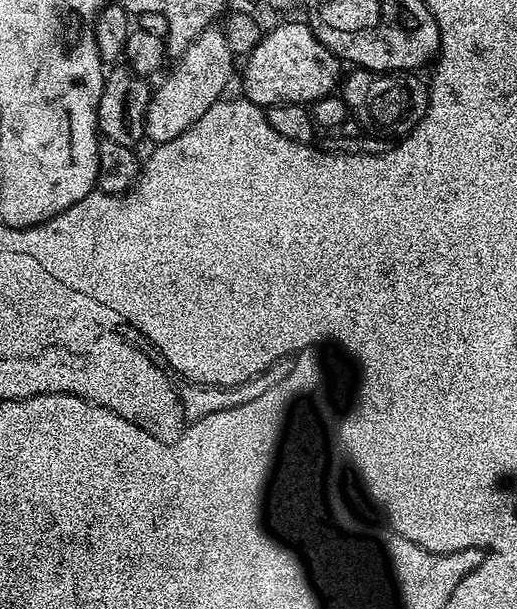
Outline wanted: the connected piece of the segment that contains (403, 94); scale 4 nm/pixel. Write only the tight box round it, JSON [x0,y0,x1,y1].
[340,67,430,139]

